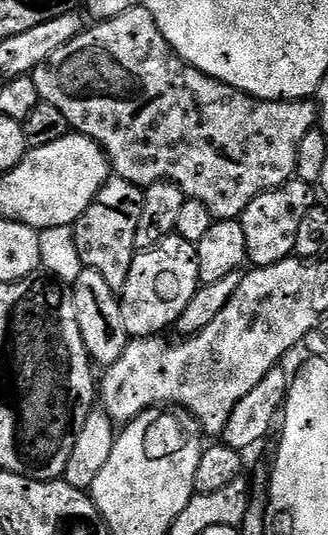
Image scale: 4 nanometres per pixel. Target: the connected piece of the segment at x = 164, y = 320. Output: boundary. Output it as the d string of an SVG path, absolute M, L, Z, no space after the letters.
M172 234L157 246L136 251L133 266L129 266L129 278L125 278L125 290L118 293L121 319L125 321L128 337L166 333L167 327L170 329L177 324L199 288L195 245L185 238Z

